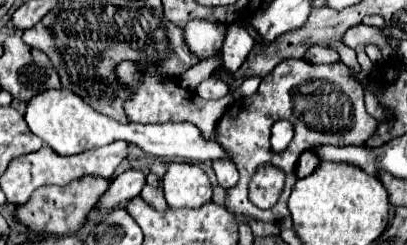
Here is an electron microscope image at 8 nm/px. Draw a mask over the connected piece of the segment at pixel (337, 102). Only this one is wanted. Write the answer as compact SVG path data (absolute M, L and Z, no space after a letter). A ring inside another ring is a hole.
M284 59L262 79L254 95L236 99L236 103L218 121L214 141L220 143L224 151L230 155L230 159L236 163L240 178L234 187L226 191L228 195L224 207L234 215L242 215L256 221L282 221L290 215L288 198L297 182L295 167L300 153L314 145L362 145L374 133L374 127L374 117L368 115L364 109L362 87L358 81L350 79L348 67L344 63L314 65L302 59ZM280 119L290 121L296 133L287 149L282 153L273 153L270 145L271 127ZM346 131L352 143L346 143ZM263 163L272 163L286 174L280 201L268 210L256 209L248 201L248 183Z

